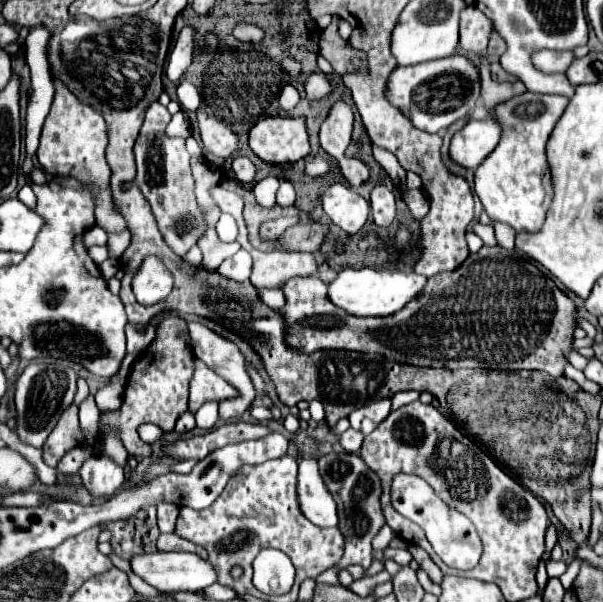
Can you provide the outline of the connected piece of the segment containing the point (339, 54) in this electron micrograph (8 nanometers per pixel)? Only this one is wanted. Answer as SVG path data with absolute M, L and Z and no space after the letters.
M333 17L331 25L323 31L321 35L321 55L333 65L335 71L339 71L341 75L345 71L351 71L351 59L357 55L357 51L353 47L349 47L349 41L341 39L337 33L337 17Z

